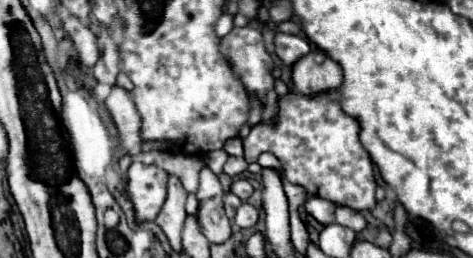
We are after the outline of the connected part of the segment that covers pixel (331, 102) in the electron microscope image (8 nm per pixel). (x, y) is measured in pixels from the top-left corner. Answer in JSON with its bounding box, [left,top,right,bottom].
[244,90,376,210]

